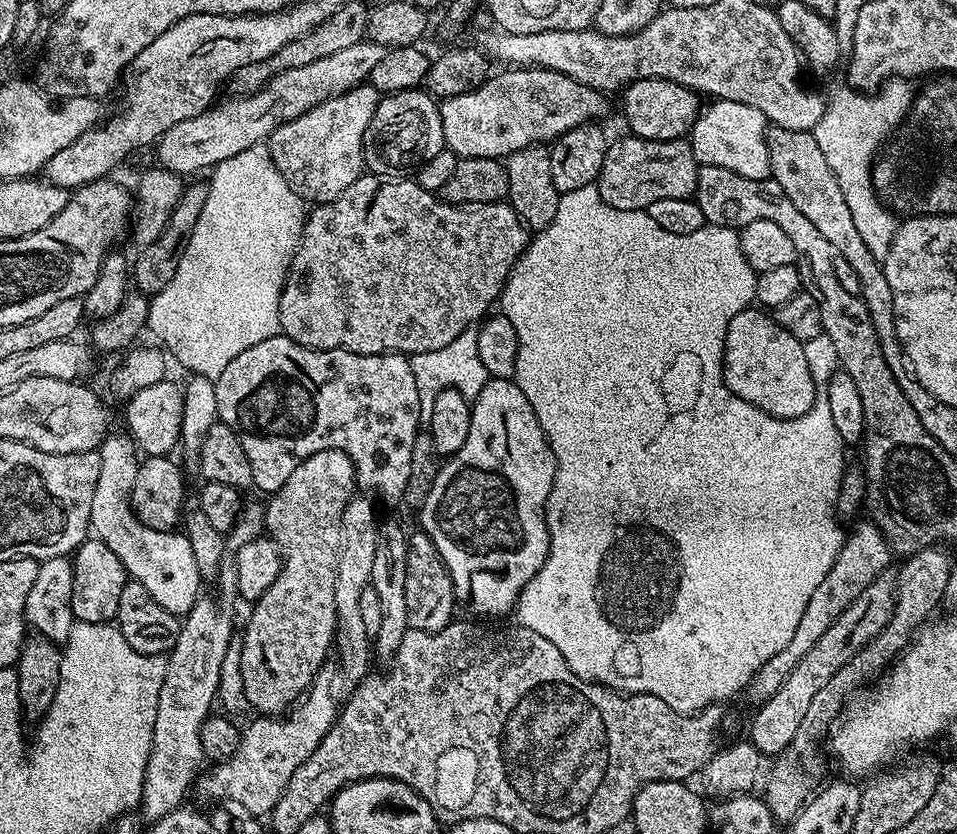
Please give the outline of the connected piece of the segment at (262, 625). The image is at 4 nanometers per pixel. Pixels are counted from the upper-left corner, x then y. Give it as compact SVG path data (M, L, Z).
M322 450L294 470L290 478L279 488L277 492L271 493L267 497L266 507L264 509L264 526L267 535L271 536L272 541L280 547L280 573L278 578L274 578L274 586L262 594L252 605L252 613L248 616L248 625L244 628L244 636L240 640L240 681L244 687L245 701L250 705L253 704L260 714L284 714L288 709L301 699L307 693L308 688L312 685L312 680L320 673L321 668L325 667L328 651L331 653L334 648L336 639L336 607L334 606L334 574L338 570L338 550L340 549L340 523L342 522L342 510L351 502L354 493L357 491L356 471L350 462L350 458L342 450Z

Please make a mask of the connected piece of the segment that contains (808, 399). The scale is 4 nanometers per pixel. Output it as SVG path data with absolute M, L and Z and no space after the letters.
M752 306L743 308L728 320L724 343L724 385L738 398L782 421L807 416L816 403L817 392L803 346L804 341L794 338L794 334L784 329L767 311Z

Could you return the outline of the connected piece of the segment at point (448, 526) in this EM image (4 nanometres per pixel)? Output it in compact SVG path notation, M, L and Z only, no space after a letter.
M489 379L483 390L471 401L471 405L470 434L462 448L441 463L437 478L434 479L434 484L430 487L430 492L427 494L424 504L418 508L418 514L420 514L419 527L430 538L430 542L434 542L434 546L438 546L438 554L442 554L442 562L446 562L446 570L450 570L450 578L454 582L457 601L463 607L465 604L470 611L477 612L480 615L477 617L492 618L488 616L504 616L507 612L509 615L515 609L516 603L520 601L522 590L528 585L530 578L534 578L534 574L538 574L538 570L546 562L548 547L550 546L546 509L550 498L550 490L554 486L556 459L552 453L550 442L530 406L526 394L522 394L522 390L515 379Z

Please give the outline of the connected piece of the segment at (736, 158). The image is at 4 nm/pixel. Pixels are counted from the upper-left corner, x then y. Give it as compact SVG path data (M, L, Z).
M713 99L709 104L712 105L709 108L707 105L697 116L690 133L697 165L722 166L734 170L734 174L742 174L742 178L769 179L772 171L770 154L766 150L766 130L770 125L762 110L754 110L754 106L733 100Z

